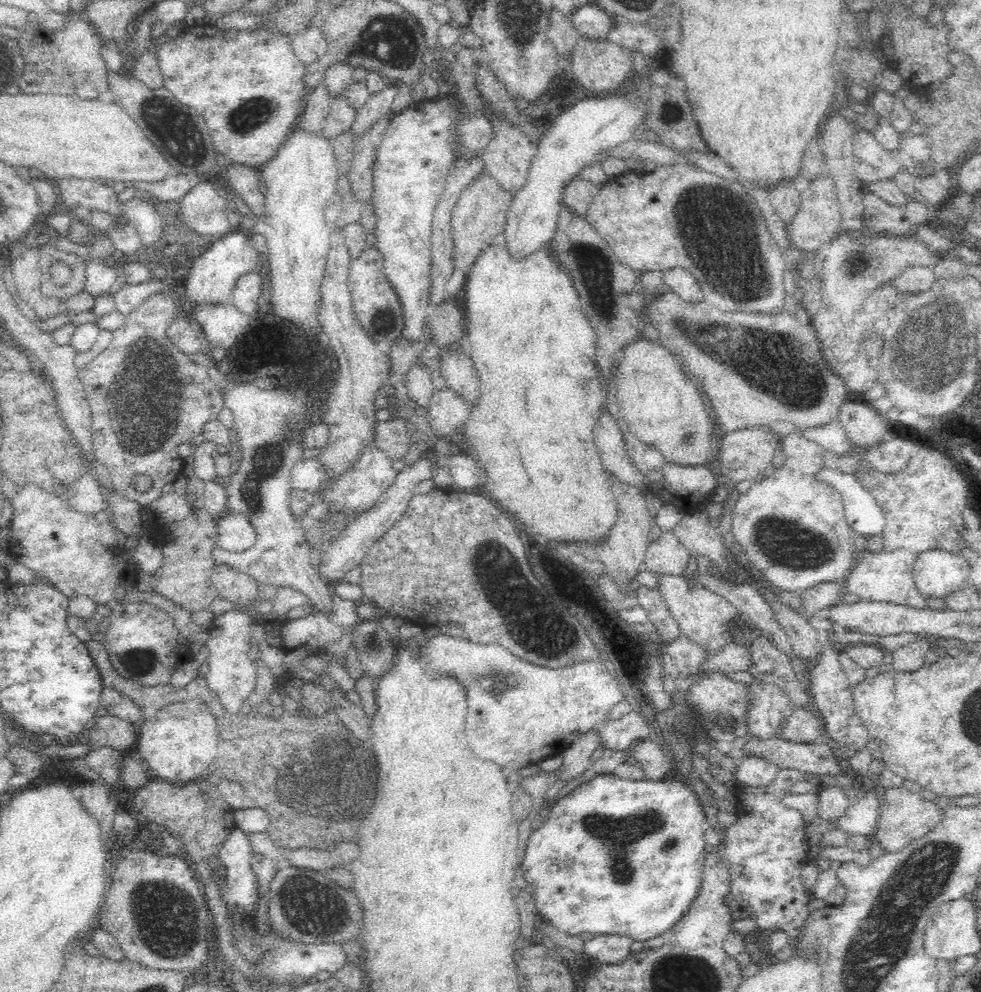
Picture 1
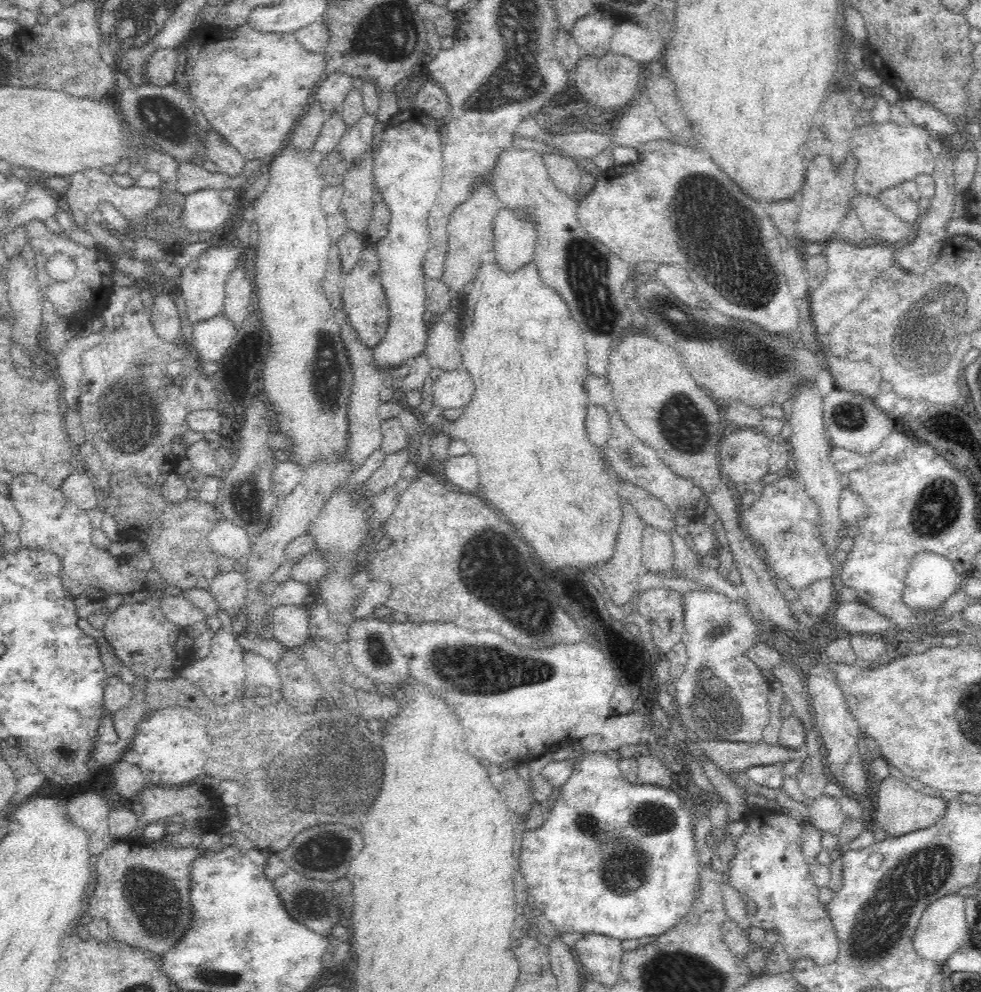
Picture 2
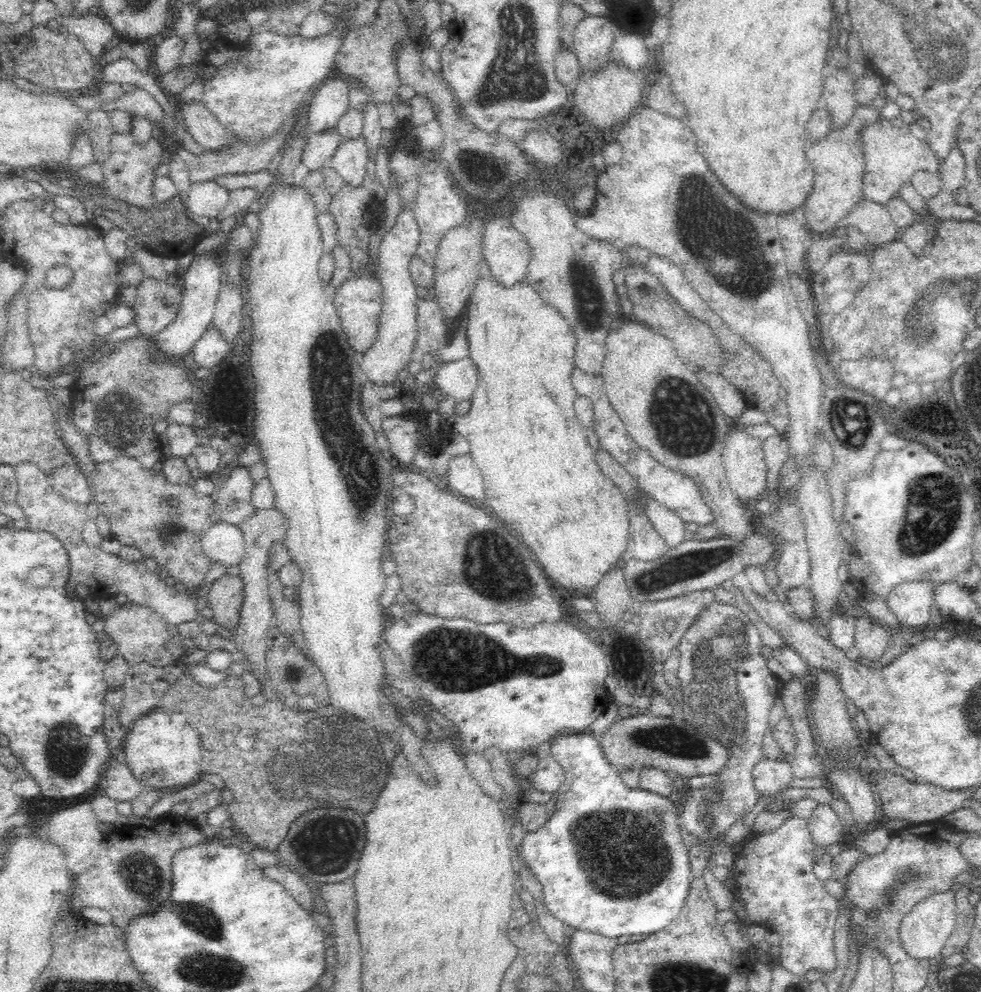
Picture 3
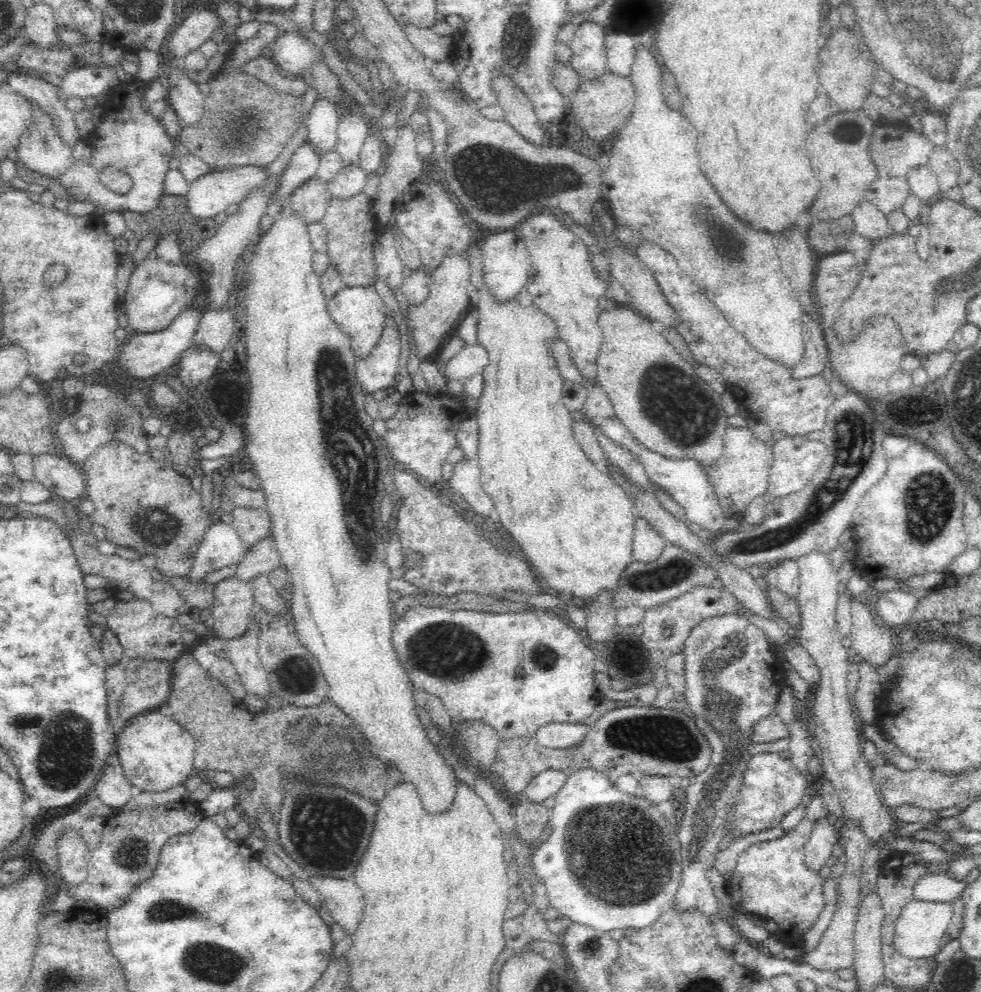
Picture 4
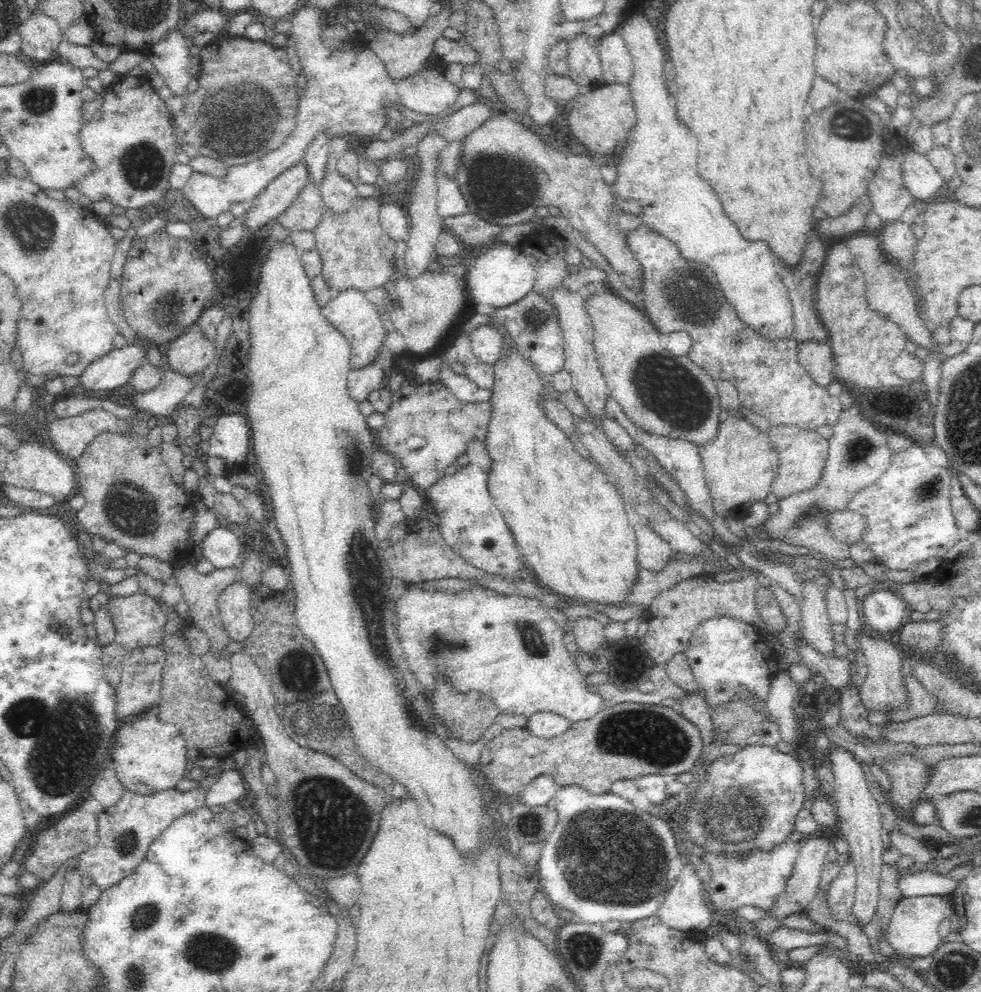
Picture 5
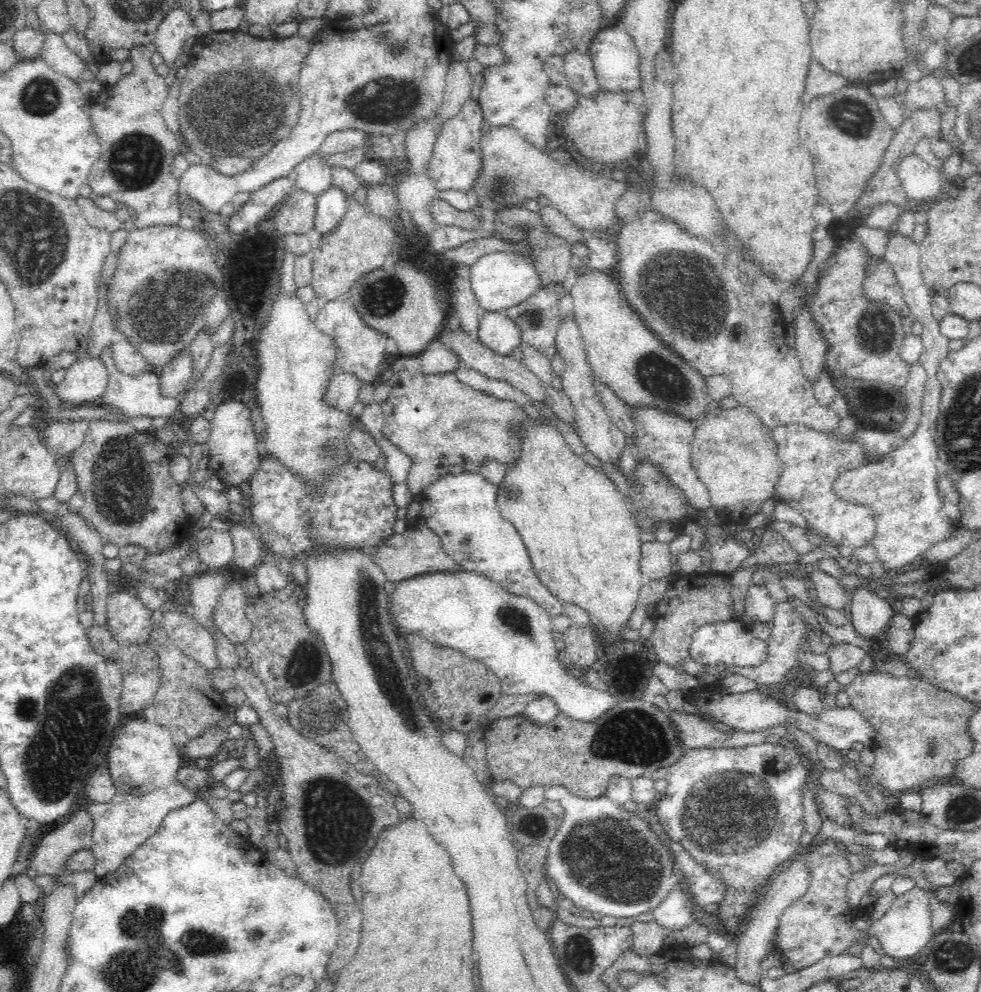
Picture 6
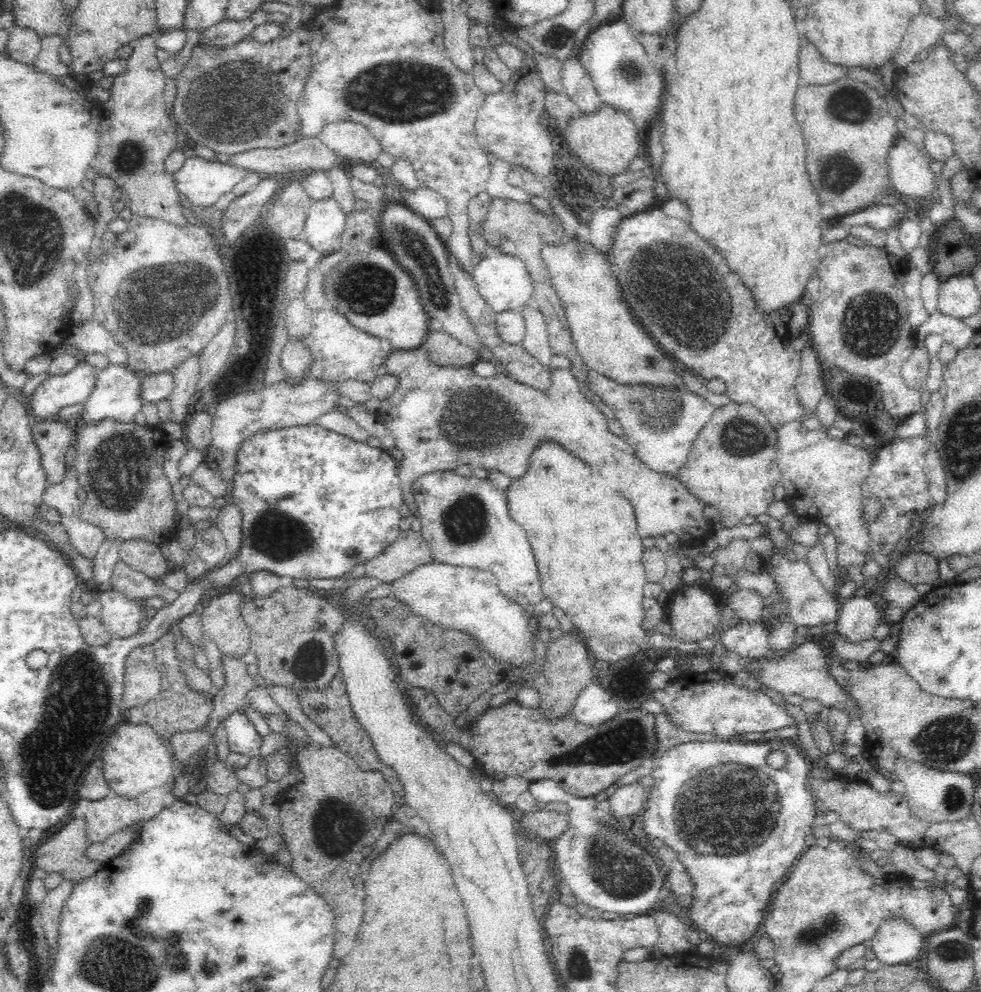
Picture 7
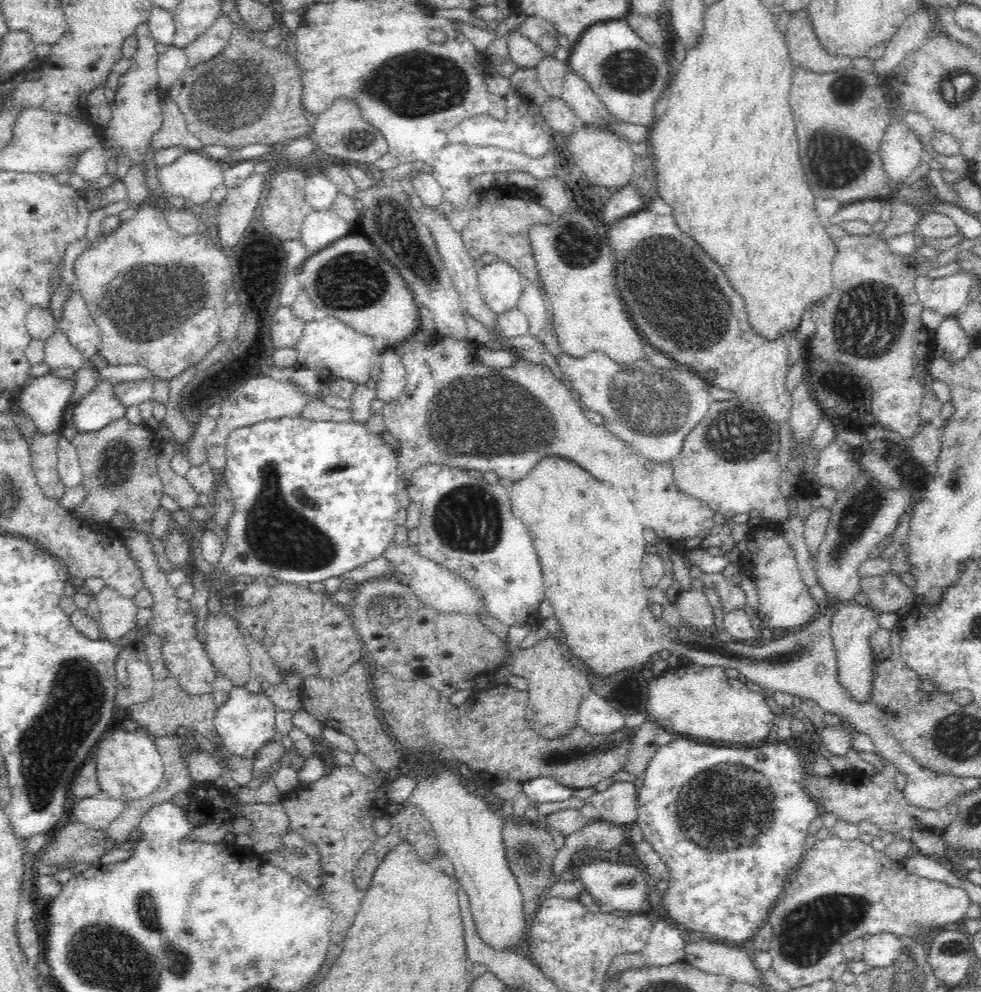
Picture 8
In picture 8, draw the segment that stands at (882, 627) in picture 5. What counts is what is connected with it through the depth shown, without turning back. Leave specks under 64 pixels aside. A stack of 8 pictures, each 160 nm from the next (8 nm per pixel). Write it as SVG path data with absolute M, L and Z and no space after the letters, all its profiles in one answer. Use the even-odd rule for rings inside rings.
M855 599L840 603L836 612L833 614L831 620L831 633L833 636L834 648L836 655L838 656L838 681L840 685L846 689L846 692L850 693L856 701L863 703L869 702L869 692L871 691L871 682L874 678L875 664L877 663L877 657L872 654L871 644L869 640L874 634L874 631L879 627L877 623L879 612L872 610L868 606L861 606Z

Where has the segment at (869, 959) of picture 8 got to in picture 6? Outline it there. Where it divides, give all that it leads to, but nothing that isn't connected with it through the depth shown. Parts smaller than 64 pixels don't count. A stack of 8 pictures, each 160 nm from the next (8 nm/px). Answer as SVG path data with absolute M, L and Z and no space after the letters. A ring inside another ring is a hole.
M916 888L904 892L895 898L890 908L868 929L870 935L878 938L886 955L896 960L913 960L919 957L920 952L930 944L937 931L932 929L930 917L930 896L928 891Z

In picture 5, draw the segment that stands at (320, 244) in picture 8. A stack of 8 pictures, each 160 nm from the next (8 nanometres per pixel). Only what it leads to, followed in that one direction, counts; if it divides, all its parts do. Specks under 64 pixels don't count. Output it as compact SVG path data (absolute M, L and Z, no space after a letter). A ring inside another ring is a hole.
M338 172L328 173L320 187L327 210L334 211L336 214L346 212L359 197L356 185Z

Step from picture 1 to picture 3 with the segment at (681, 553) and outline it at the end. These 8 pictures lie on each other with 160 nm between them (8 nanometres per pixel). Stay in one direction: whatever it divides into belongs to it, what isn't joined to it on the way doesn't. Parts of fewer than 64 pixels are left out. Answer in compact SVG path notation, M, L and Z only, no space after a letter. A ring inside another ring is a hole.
M636 514L632 517L630 534L634 549L633 556L638 560L658 560L669 550L668 544L645 515Z

